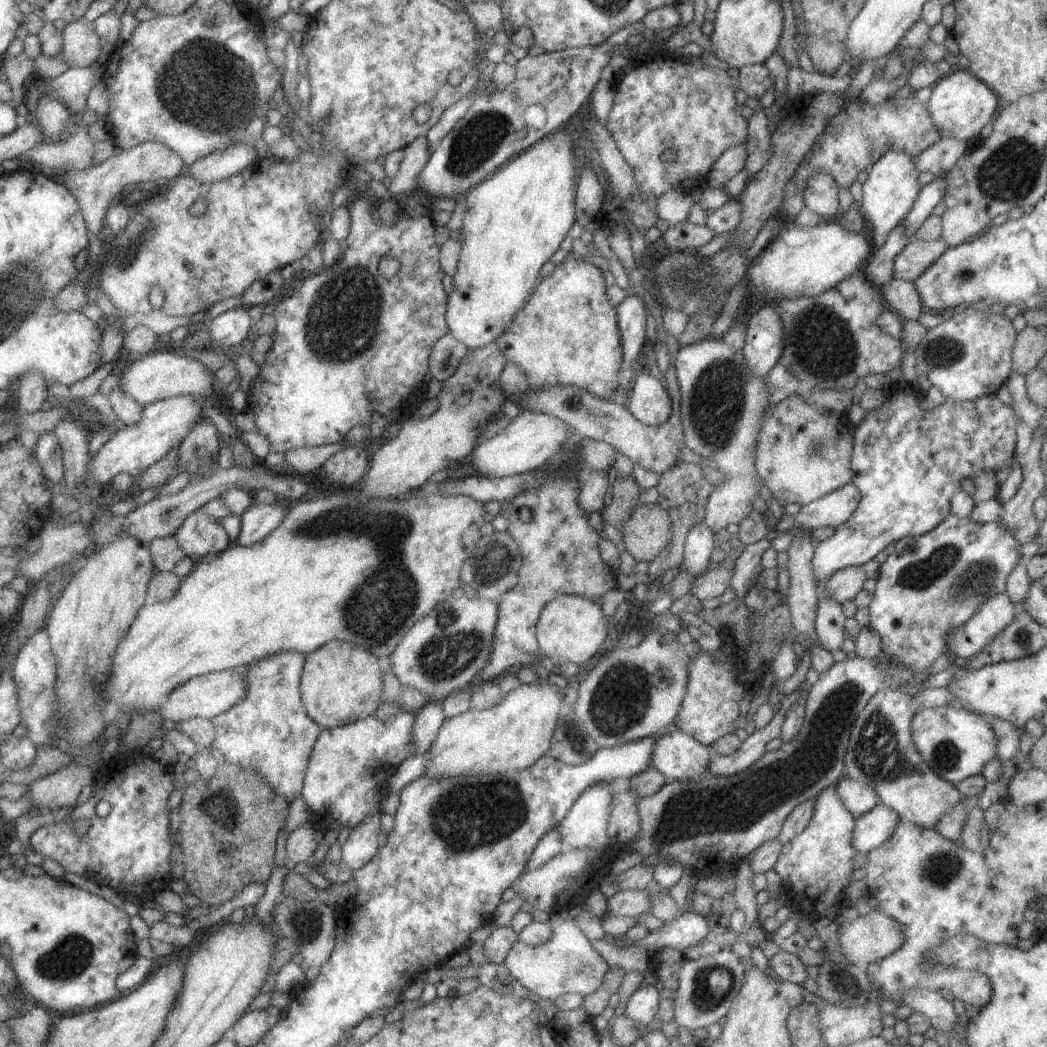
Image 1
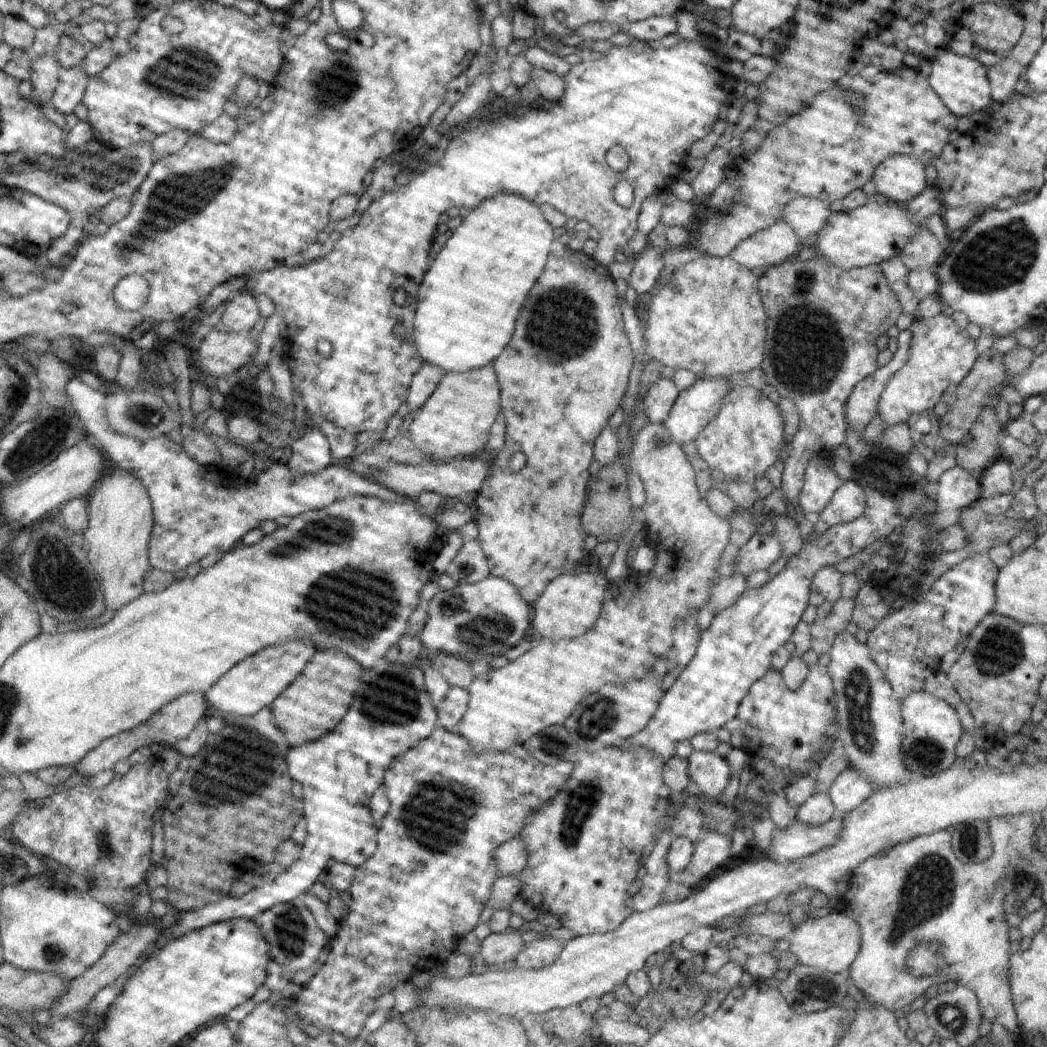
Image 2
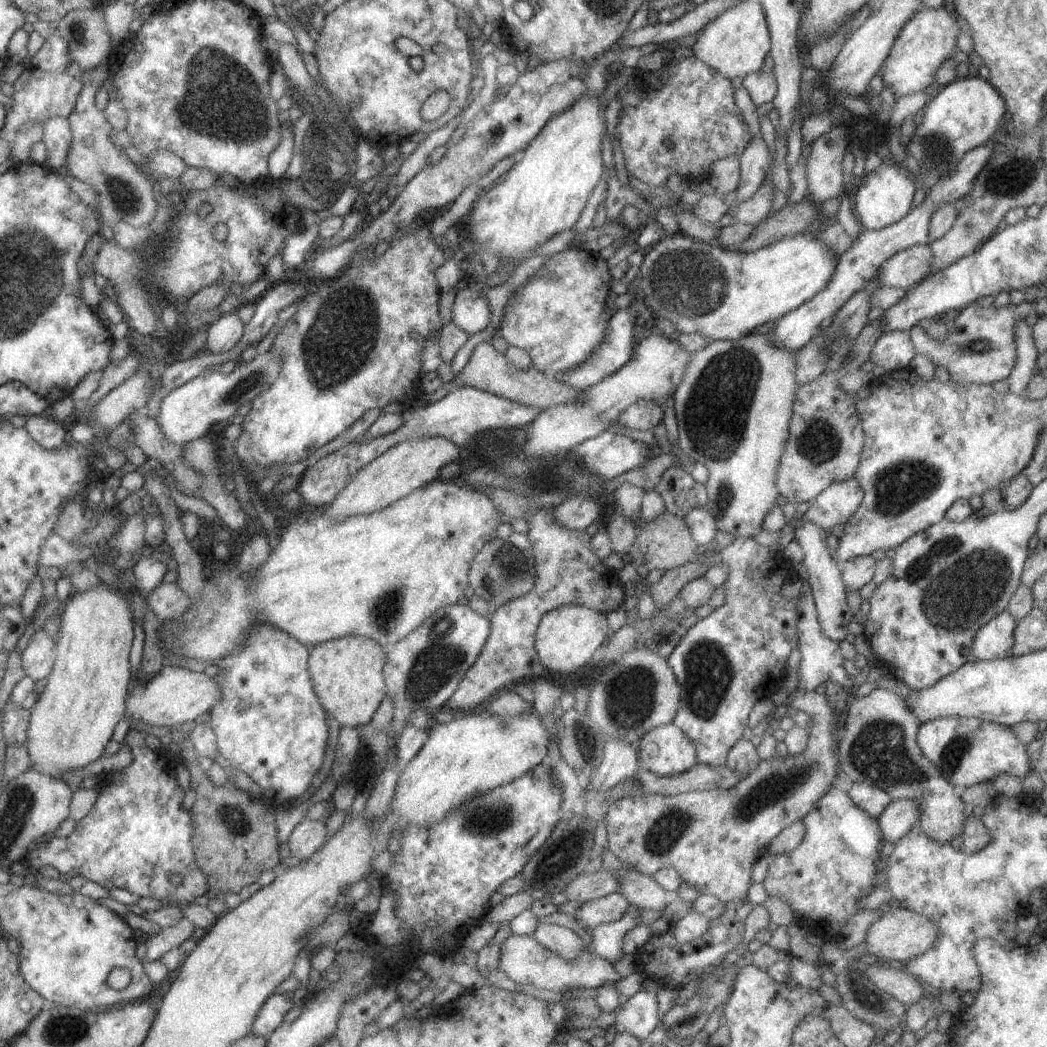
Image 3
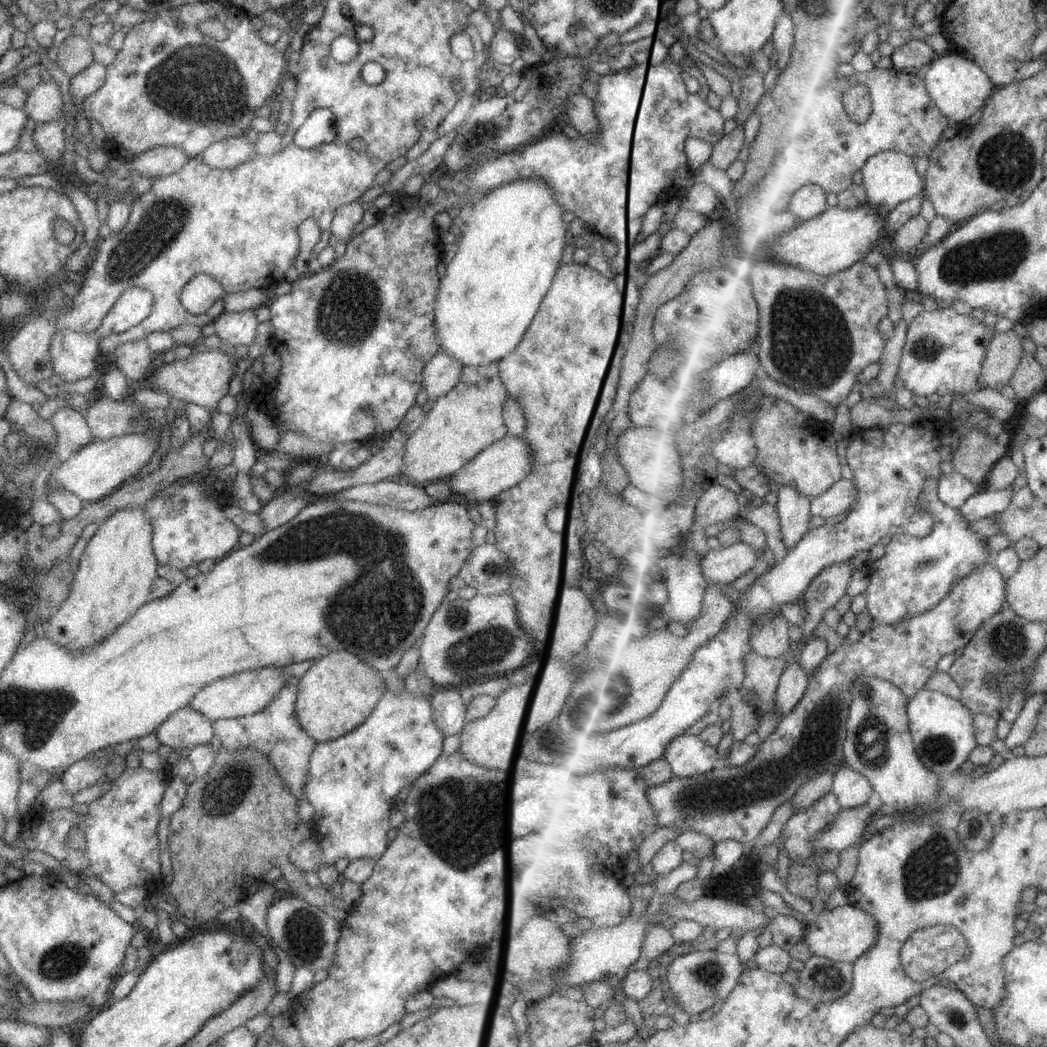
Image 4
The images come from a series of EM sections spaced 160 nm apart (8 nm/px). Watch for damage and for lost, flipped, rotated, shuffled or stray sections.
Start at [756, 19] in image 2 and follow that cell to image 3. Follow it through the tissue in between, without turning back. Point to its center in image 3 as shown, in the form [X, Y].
[735, 44]

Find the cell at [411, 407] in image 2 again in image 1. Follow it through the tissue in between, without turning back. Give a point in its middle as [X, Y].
[448, 353]

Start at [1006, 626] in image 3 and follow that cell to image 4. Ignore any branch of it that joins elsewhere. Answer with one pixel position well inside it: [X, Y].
[734, 803]

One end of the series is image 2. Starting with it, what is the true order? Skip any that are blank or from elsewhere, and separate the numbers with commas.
2, 4, 1, 3

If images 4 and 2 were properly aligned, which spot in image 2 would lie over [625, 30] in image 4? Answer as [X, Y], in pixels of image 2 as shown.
[621, 24]

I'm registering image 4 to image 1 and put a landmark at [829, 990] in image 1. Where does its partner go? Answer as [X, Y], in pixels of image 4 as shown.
[828, 984]

